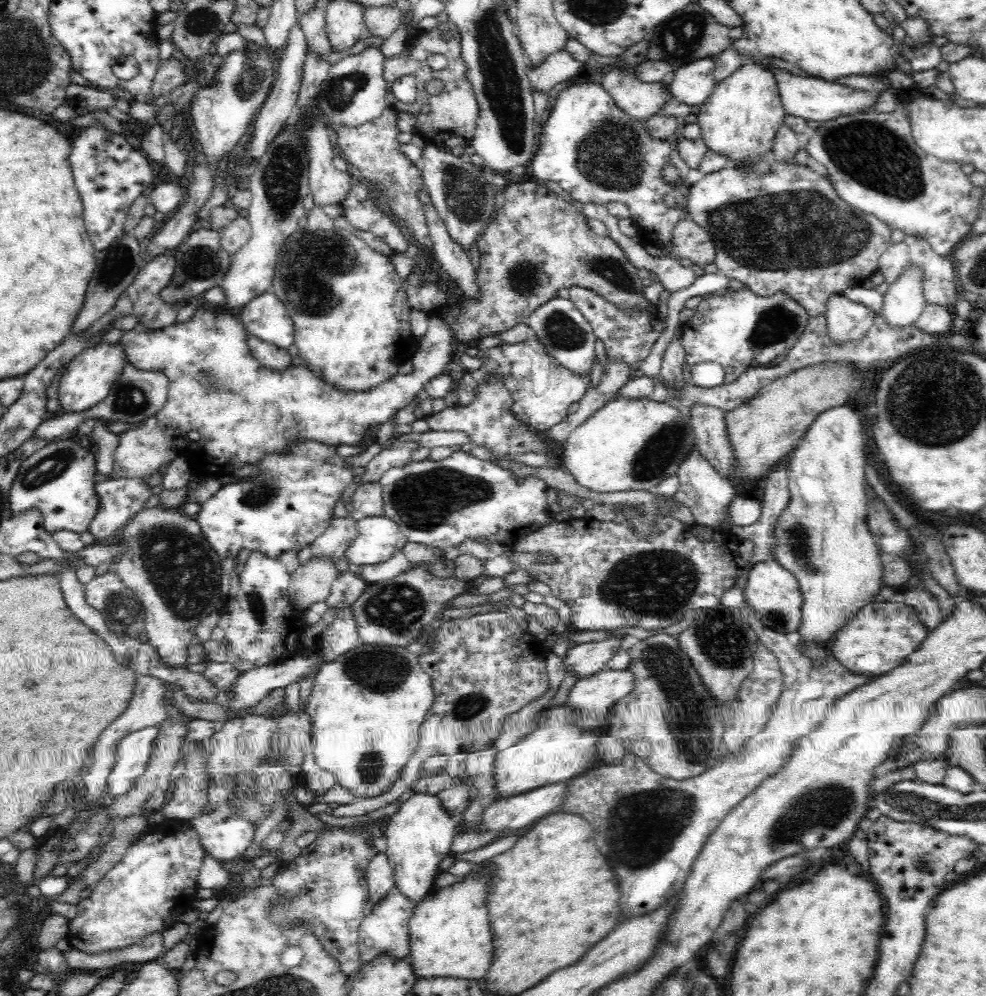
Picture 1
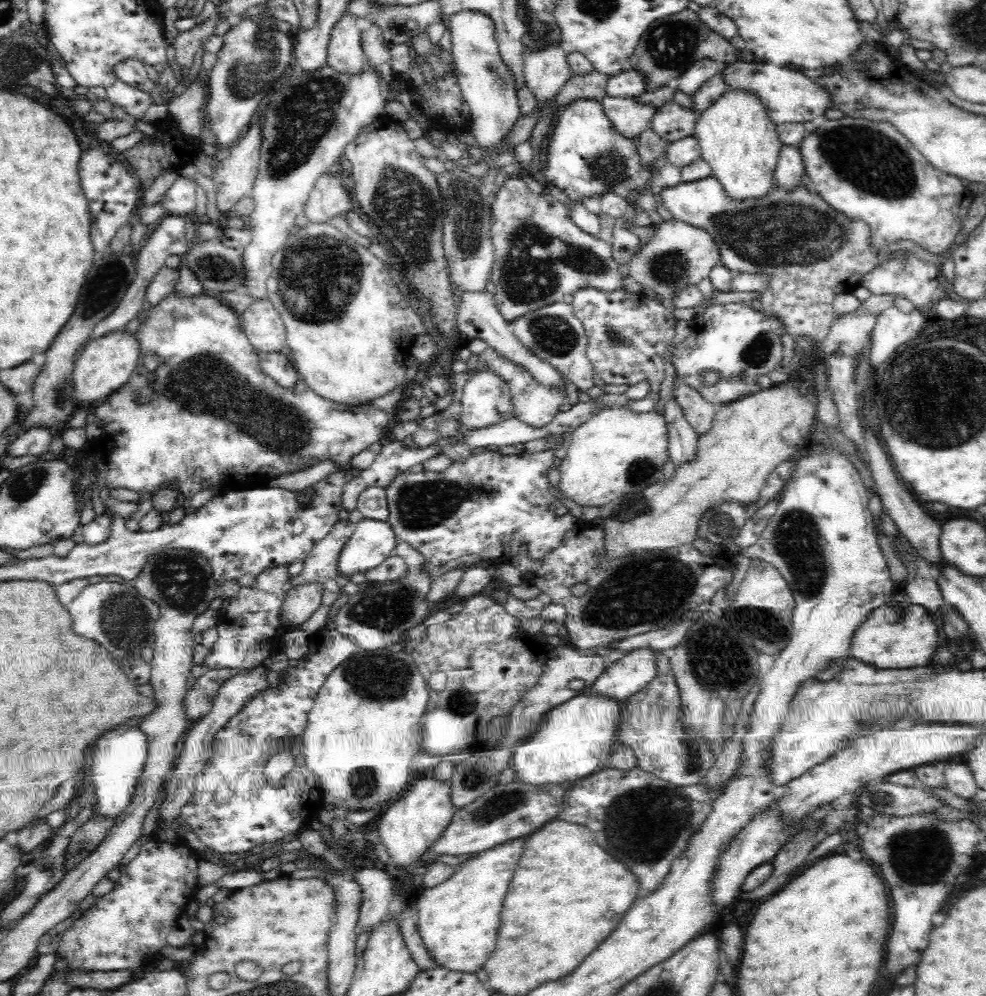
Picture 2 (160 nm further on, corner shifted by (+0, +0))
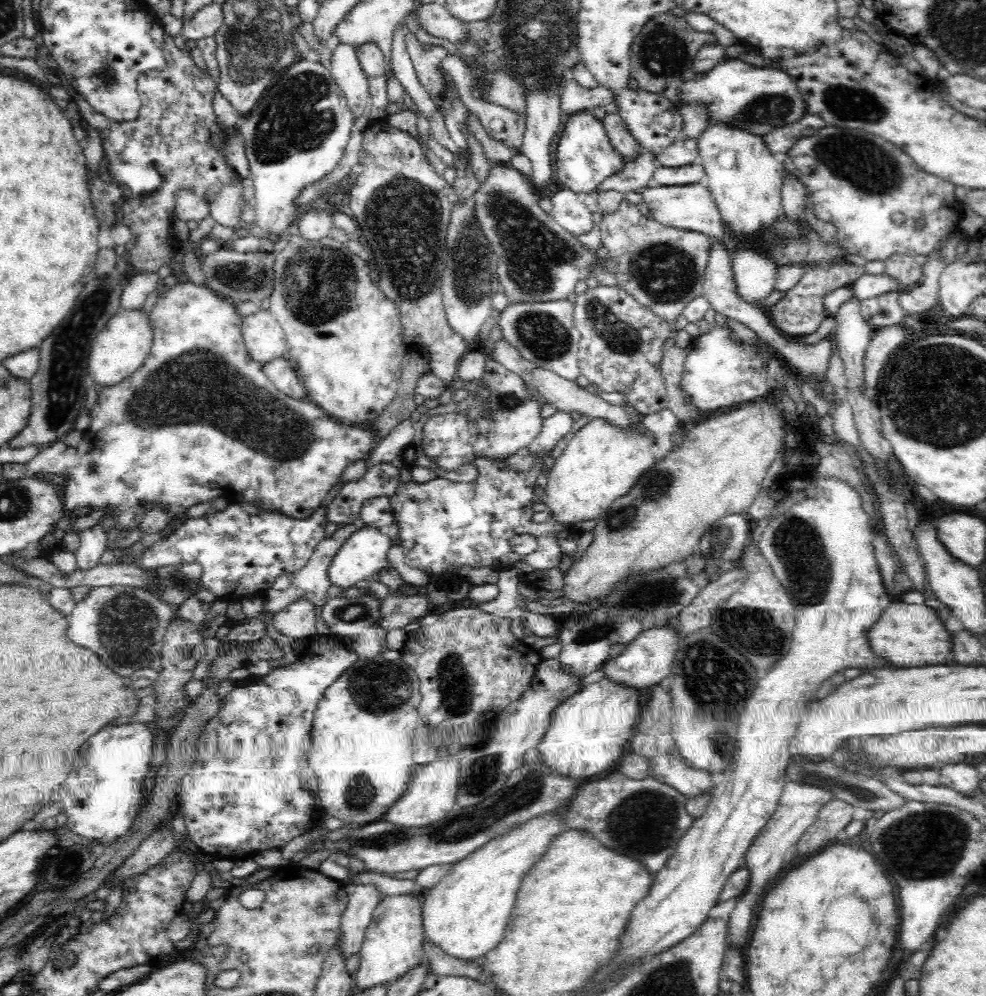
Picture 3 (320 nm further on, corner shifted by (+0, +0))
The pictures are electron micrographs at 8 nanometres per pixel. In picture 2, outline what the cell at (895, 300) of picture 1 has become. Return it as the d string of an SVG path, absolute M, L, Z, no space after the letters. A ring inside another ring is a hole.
M894 305L879 314L870 333L867 348L869 363L874 372L880 372L880 366L894 354L898 346L918 336L927 318L918 309L904 314Z

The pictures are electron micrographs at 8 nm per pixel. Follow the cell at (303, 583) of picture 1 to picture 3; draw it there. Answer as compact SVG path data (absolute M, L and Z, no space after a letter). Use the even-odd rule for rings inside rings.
M298 600L282 608L273 616L273 625L280 634L295 640L305 641L316 633L315 605L309 600Z

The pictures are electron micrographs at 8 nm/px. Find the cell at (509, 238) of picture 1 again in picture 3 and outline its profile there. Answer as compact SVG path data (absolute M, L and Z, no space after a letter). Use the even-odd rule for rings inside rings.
M496 163L488 172L488 177L479 184L473 194L475 217L492 251L498 258L497 278L504 287L509 304L522 302L540 303L549 300L566 299L574 292L576 284L584 280L594 284L592 270L599 260L596 253L587 250L570 232L566 232L552 217L538 205L539 193L534 191L523 174L510 165Z

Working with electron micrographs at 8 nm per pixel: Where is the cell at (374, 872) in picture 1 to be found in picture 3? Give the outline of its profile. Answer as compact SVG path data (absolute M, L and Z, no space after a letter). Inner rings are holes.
M346 884L344 888L348 893L348 904L341 916L337 944L343 957L348 958L359 954L366 927L371 923L372 913L382 894L371 884Z

